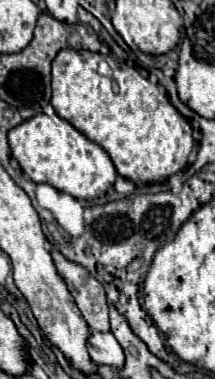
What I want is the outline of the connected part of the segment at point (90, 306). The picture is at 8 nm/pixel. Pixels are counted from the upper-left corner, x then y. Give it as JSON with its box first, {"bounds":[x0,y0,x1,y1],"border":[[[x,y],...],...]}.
{"bounds":[51,246,109,332],"border":[[[55,246],[51,248],[51,256],[57,272],[65,280],[77,308],[81,310],[85,322],[91,330],[107,332],[109,330],[109,314],[107,314],[107,296],[103,284],[91,276],[87,268],[67,260]]]}

